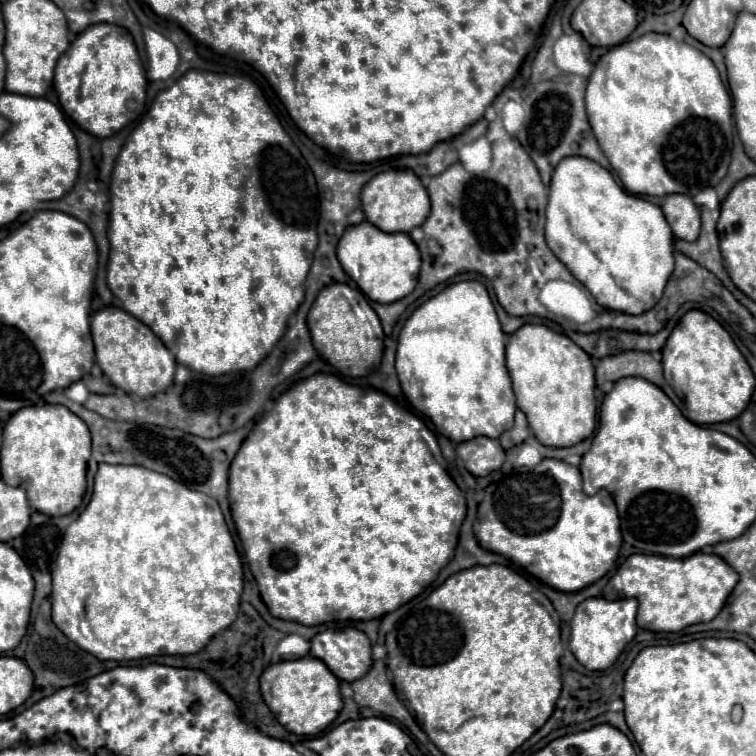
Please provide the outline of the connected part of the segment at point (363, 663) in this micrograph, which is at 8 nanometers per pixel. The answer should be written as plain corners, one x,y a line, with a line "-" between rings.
353,626
315,634
311,640
311,656
323,660
327,668
345,682
363,678
373,664
367,634

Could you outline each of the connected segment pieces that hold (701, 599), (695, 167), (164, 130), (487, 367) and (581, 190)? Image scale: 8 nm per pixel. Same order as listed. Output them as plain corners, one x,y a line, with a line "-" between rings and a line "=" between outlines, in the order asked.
695,552
687,558
633,554
611,576
603,596
607,600
637,598
637,624
641,628
653,632
677,632
685,626
713,620
721,612
737,580
739,576
735,570
731,570
717,554
=
649,32
637,40
613,46
599,58
589,76
585,104
589,124
601,150
631,194
695,196
703,188
717,186
727,174
733,148
731,96
723,86
715,64
685,42
677,42
667,34
=
189,70
171,88
165,88
161,90
161,94
155,96
151,108
117,156
111,174
111,214
107,230
111,252
107,264
107,286
121,300
123,310
145,322
179,364
201,374
251,370
269,354
275,342
283,336
291,312
295,312
303,302
305,278
309,274
313,252
317,248
317,218
319,196
313,172
301,156
299,148
283,130
279,118
267,104
259,86
243,76
=
479,280
449,284
407,318
397,342
397,376
411,406
429,418
439,434
457,444
475,436
499,438
513,426
517,402
505,366
505,332
501,330
491,296
=
571,156
563,158
555,168
549,186
545,240
551,252
569,268
569,272
595,296
597,304
607,310
617,310
625,314
643,314
659,302
663,288
673,272
673,234
663,218
659,206
627,194
597,162

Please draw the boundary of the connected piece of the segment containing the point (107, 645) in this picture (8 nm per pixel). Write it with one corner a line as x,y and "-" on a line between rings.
99,464
91,500
67,528
51,576
53,624
99,660
195,654
237,618
243,592
243,566
217,500
143,466

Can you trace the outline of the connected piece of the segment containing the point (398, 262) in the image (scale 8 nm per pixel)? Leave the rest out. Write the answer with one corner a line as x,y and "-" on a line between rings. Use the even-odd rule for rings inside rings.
367,220
349,226
343,232
337,244
337,258
349,278
361,288
361,292
367,294
373,302
381,304
397,302
413,292
421,268
419,250
409,234
387,234

